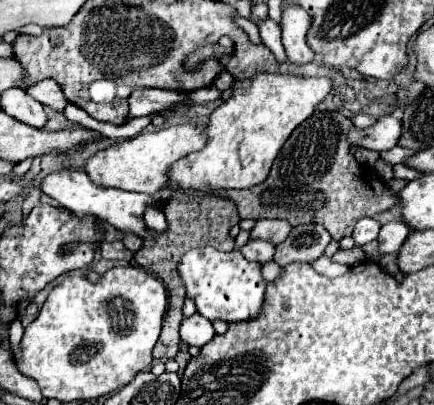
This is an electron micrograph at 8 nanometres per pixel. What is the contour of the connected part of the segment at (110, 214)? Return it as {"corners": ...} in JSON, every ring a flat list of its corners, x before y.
{"corners":[[65,170,65,172,55,172,49,174,43,182,41,182,41,190,55,198,63,208,67,208,69,212,75,212,77,218,85,218,85,216,97,216,107,220,109,224,113,224,115,228,119,228,121,232,135,232,139,236,143,236,145,232,145,222,143,222,143,212,147,206,151,206,153,198,149,194,139,194,139,192,127,192,127,190,119,190,119,188,105,188,99,186,95,182,91,182,87,178,85,172,79,170]]}

